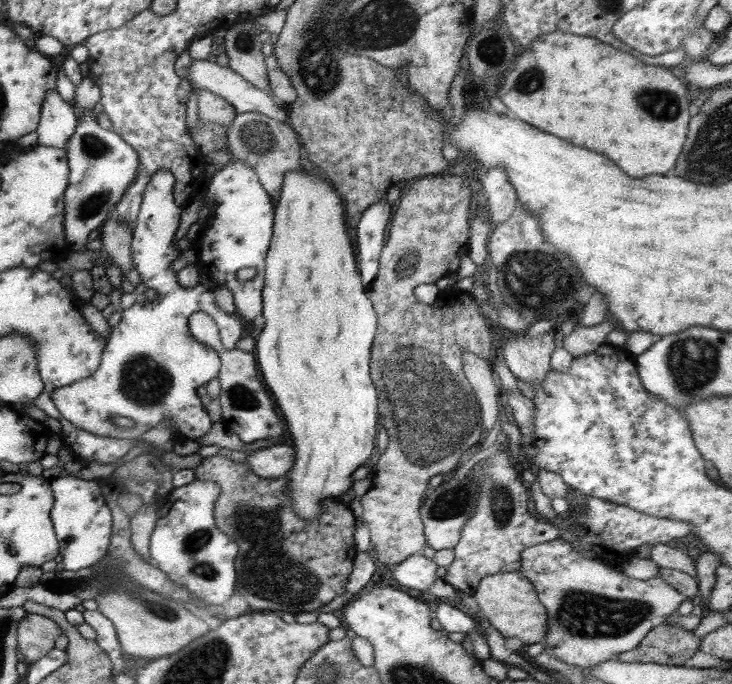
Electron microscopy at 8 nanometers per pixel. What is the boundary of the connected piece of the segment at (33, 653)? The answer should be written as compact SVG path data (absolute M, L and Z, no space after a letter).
M27 613L17 628L17 650L22 653L25 662L32 664L48 655L55 648L55 642L59 636L62 636L62 630L51 618L42 616L41 614Z

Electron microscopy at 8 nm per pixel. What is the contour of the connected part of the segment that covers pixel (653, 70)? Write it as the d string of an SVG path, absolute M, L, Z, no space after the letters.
M554 31L535 38L527 49L522 50L522 54L516 56L515 60L514 68L505 72L504 84L497 92L497 96L507 106L510 114L528 124L532 124L532 126L536 126L536 128L540 128L540 130L544 130L544 132L556 134L556 136L560 136L564 140L570 140L576 146L584 146L588 150L596 150L598 154L604 154L604 156L608 154L608 158L614 160L628 176L634 176L634 178L642 178L642 176L650 176L652 174L662 176L674 169L678 154L682 152L682 144L684 144L684 140L687 138L686 132L688 132L689 120L691 118L690 111L688 111L690 97L687 94L684 80L677 78L667 68L646 65L635 56L622 52L597 38L584 37L564 31Z

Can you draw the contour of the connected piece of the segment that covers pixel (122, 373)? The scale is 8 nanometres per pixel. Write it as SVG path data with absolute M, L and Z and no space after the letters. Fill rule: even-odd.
M158 170L154 176L151 176L150 184L143 194L138 218L131 224L133 236L131 255L133 264L136 264L134 268L138 270L141 282L146 284L151 298L140 299L139 303L134 303L130 308L123 310L118 325L111 329L100 366L94 374L51 392L51 402L55 404L61 418L88 433L120 439L140 438L144 432L158 427L169 418L172 420L170 425L175 437L197 441L201 436L206 436L213 425L205 406L202 405L202 400L198 397L197 390L202 384L206 385L213 378L217 378L221 360L219 353L211 346L198 342L190 334L188 319L194 312L205 312L211 316L219 328L219 337L226 350L236 349L236 342L242 338L242 322L236 312L228 314L218 308L214 302L214 294L208 292L204 286L197 285L192 290L180 287L176 273L170 270L170 262L176 258L176 248L178 248L177 242L172 241L180 226L183 211L174 202L174 182L174 176L168 170ZM110 416L124 416L130 418L135 424L128 430L122 430L116 427L110 420Z

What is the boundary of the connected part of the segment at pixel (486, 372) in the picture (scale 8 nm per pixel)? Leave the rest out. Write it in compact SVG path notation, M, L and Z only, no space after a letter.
M466 351L462 360L465 377L469 380L481 408L481 424L484 426L485 436L497 423L498 415L502 414L502 407L498 404L501 393L499 382L489 359Z

